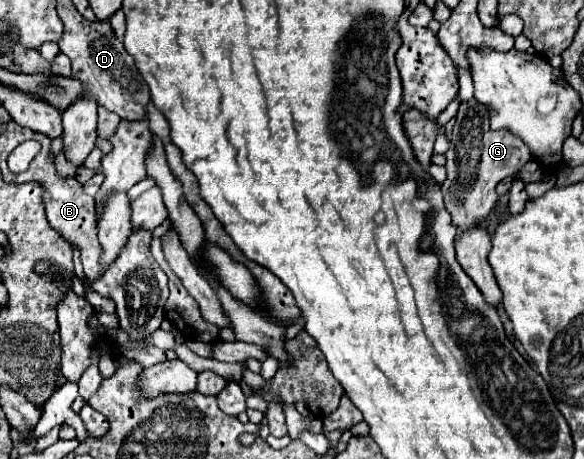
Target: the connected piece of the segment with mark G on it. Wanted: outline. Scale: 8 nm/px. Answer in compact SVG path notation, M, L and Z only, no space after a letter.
M477 99L463 101L459 105L451 147L447 151L447 181L441 185L445 207L453 217L453 223L459 229L473 227L485 219L495 207L499 195L495 193L495 185L505 177L515 175L525 161L531 159L529 147L507 129L491 131L489 127L489 109L483 107Z

